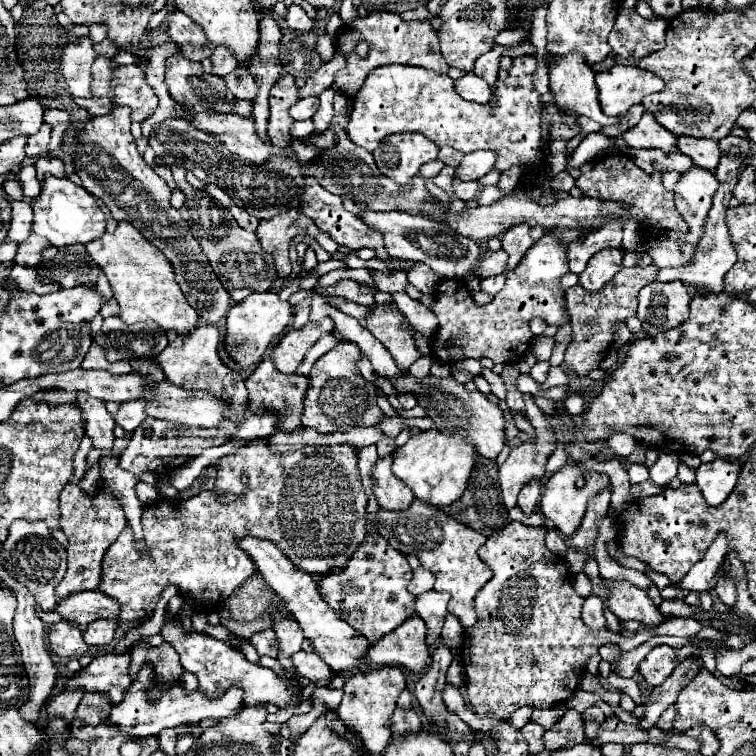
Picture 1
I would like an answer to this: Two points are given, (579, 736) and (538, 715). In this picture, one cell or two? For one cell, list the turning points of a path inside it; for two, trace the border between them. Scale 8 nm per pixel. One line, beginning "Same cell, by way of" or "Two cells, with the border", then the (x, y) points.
Two cells, with the border (546, 730), (551, 729), (568, 709)

